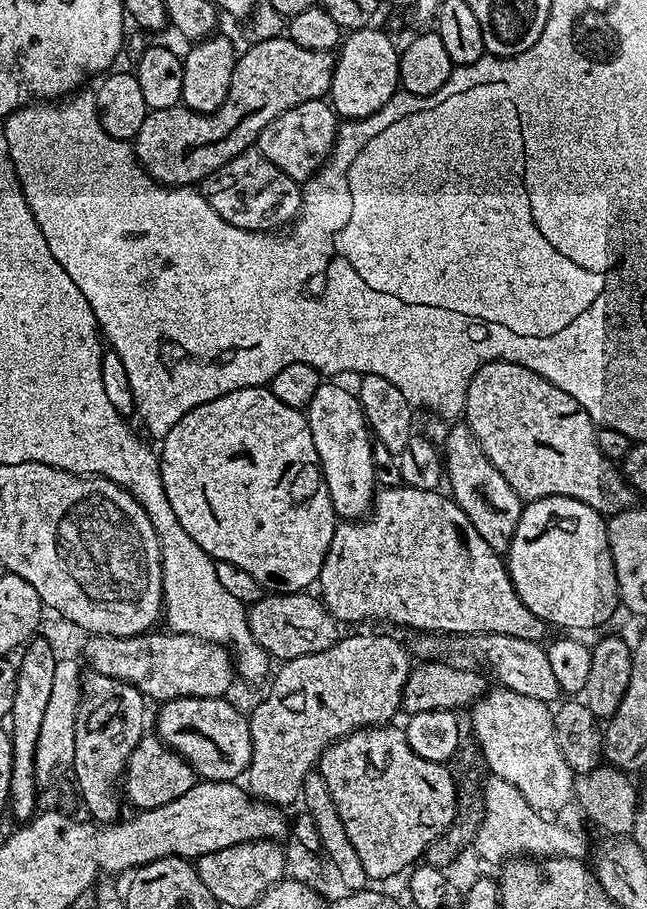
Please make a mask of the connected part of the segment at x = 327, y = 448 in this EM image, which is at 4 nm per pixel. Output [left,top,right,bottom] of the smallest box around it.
[306,382,378,522]

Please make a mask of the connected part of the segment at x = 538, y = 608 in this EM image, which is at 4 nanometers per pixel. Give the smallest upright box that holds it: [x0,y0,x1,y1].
[506,496,620,628]

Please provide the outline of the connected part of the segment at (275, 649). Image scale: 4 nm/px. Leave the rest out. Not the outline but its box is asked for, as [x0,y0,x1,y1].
[247,592,338,661]

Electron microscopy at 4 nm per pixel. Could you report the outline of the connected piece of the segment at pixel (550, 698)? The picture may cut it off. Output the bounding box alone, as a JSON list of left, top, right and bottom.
[452,632,562,702]

